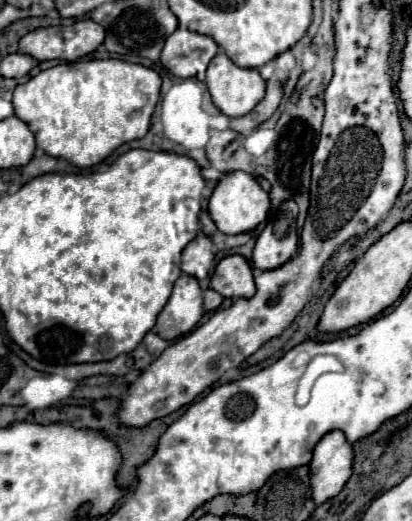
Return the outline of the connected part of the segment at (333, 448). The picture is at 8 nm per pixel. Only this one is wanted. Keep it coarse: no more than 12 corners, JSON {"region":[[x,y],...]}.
{"region":[[341,430],[315,446],[317,504],[339,494],[353,472],[353,444]]}

